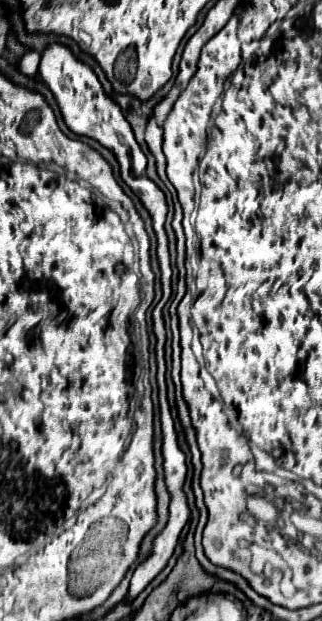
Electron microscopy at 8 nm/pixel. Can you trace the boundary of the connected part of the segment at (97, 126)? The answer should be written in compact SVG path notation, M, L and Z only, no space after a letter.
M51 45L45 49L45 53L41 55L41 63L39 63L39 73L43 75L43 81L49 85L51 93L55 95L63 121L67 123L67 127L75 133L75 135L83 135L83 137L91 137L95 141L99 141L103 147L111 149L115 153L115 159L119 163L121 169L121 179L129 185L129 189L139 197L139 201L143 203L143 207L149 211L151 221L153 221L153 231L157 235L157 261L159 267L165 265L165 259L169 259L169 249L167 249L167 233L163 229L165 217L167 217L167 203L165 203L165 195L163 191L145 175L145 165L147 165L147 157L141 151L139 143L135 141L135 135L131 131L131 125L127 123L127 119L123 117L119 105L105 95L99 79L95 77L95 73L81 61L77 61L71 51L65 45Z

